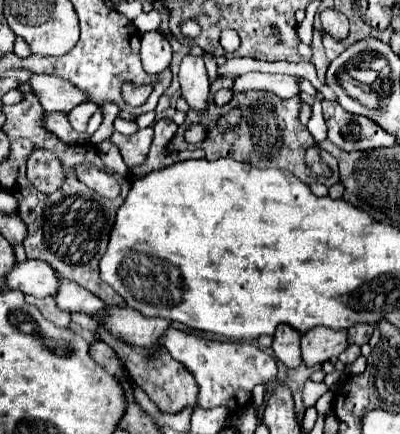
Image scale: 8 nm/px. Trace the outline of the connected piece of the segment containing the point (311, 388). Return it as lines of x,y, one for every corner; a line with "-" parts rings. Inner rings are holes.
307,381
305,387
303,387
303,405
309,409
317,403
317,399
327,393
329,387
325,383
315,383
315,381

